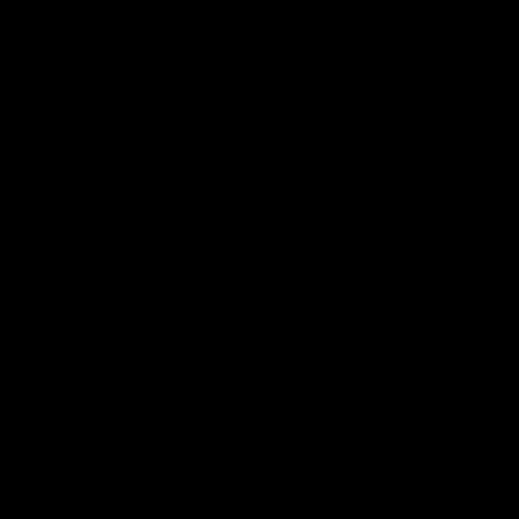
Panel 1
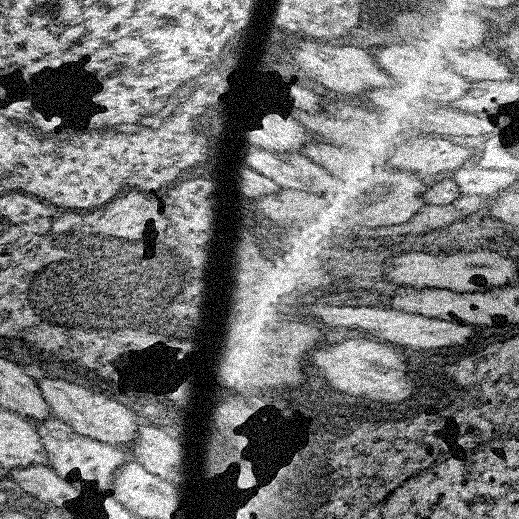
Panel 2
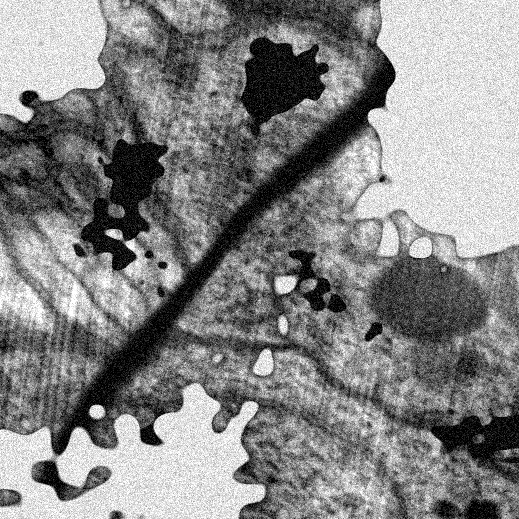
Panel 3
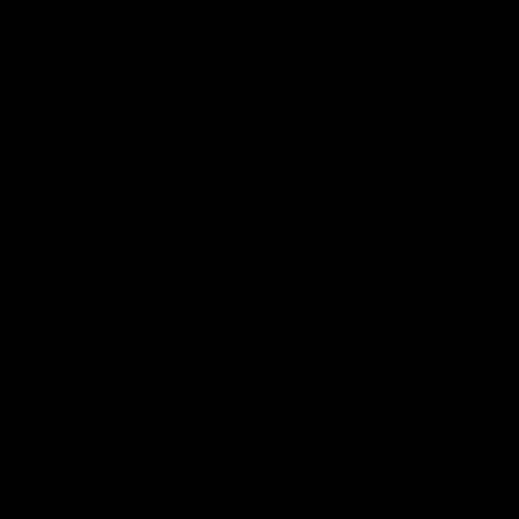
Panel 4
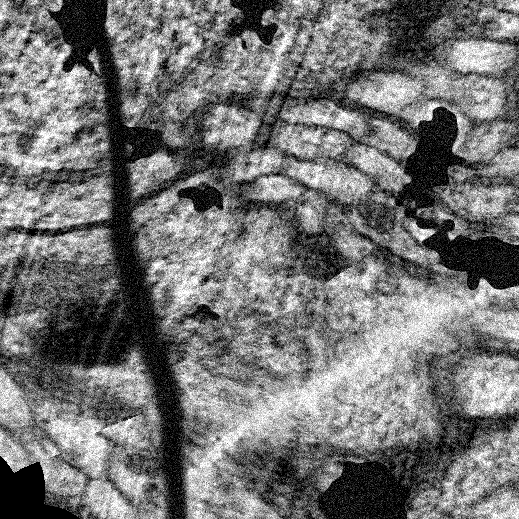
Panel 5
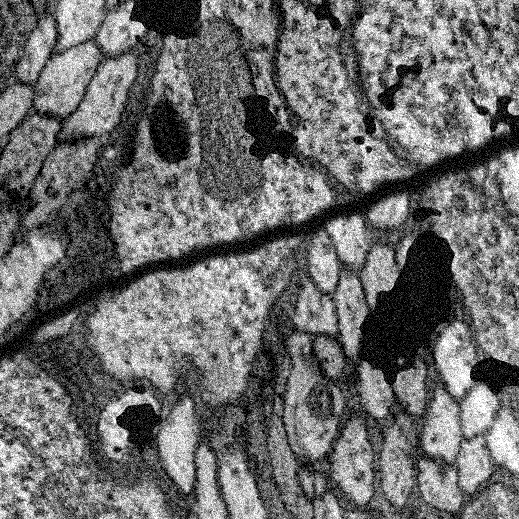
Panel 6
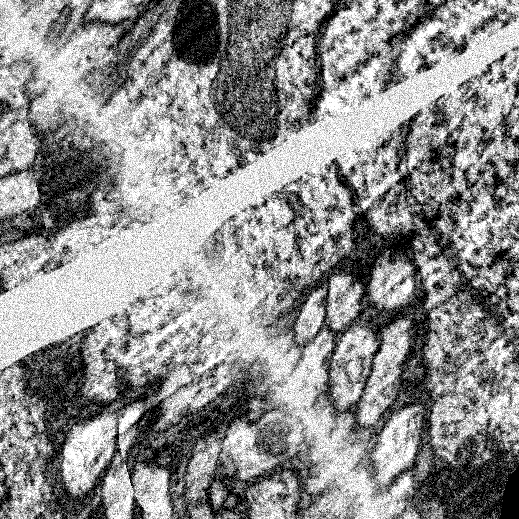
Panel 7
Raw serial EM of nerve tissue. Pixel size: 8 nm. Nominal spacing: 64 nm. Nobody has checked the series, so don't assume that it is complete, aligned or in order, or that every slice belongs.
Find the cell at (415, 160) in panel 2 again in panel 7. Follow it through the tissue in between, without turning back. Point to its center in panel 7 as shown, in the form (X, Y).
(270, 502)

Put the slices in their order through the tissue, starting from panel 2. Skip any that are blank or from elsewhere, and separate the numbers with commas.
2, 6, 7, 5, 3

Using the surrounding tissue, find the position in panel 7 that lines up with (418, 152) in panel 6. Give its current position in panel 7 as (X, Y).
(430, 197)

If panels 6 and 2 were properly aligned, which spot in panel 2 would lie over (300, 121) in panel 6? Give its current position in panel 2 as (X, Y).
(136, 189)

